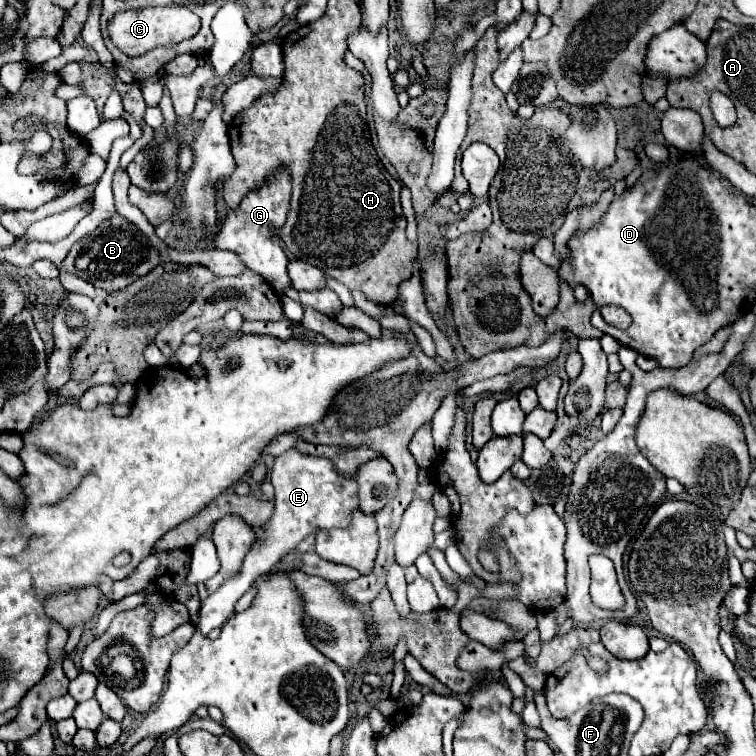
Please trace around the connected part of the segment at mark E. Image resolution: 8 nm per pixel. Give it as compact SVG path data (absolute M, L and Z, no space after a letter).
M290 449L276 457L272 467L272 485L274 485L274 503L276 513L268 527L262 531L262 539L252 545L248 551L242 571L220 585L200 607L200 617L196 621L198 631L208 635L214 627L222 627L224 621L234 613L234 603L252 587L256 577L268 573L280 557L292 551L300 541L304 541L316 529L336 529L348 527L352 513L358 509L358 485L354 479L346 479L326 457L304 455L298 449Z

